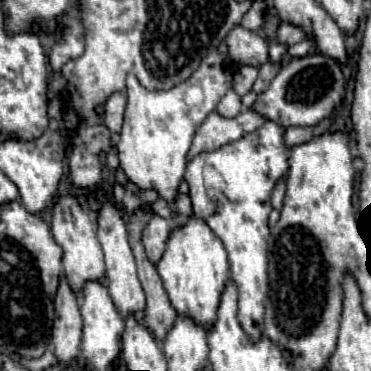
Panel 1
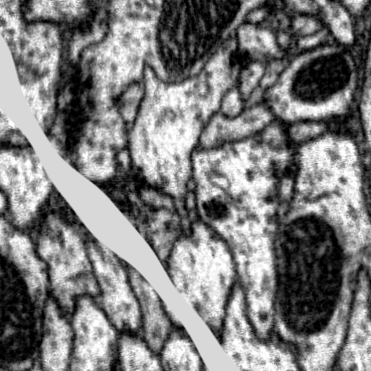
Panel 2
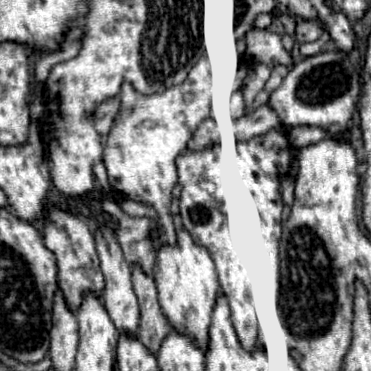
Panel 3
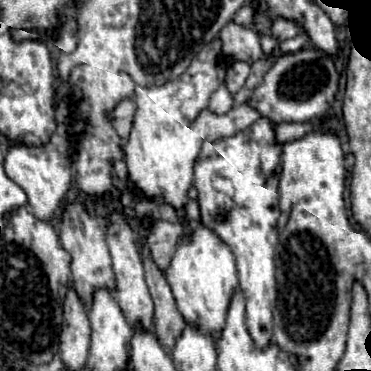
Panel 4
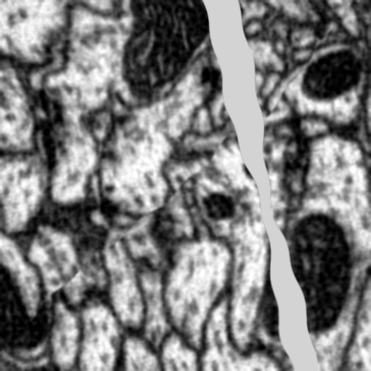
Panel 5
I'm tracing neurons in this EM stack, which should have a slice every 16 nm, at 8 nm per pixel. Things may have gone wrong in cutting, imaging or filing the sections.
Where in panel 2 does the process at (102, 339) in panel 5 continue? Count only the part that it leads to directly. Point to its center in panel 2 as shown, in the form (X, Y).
(96, 342)

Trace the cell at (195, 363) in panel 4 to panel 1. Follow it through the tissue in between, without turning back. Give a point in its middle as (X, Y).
(186, 350)

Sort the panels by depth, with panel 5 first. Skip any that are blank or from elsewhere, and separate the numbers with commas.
5, 3, 2, 4, 1

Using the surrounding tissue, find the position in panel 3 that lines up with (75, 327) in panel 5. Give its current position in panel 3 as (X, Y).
(73, 332)

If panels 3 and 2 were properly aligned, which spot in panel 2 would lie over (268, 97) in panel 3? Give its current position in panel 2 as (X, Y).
(264, 94)

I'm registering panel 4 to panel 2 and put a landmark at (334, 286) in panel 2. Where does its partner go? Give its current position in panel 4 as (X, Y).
(331, 300)

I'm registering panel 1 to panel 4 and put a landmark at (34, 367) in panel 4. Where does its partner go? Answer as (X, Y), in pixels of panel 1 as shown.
(26, 362)

